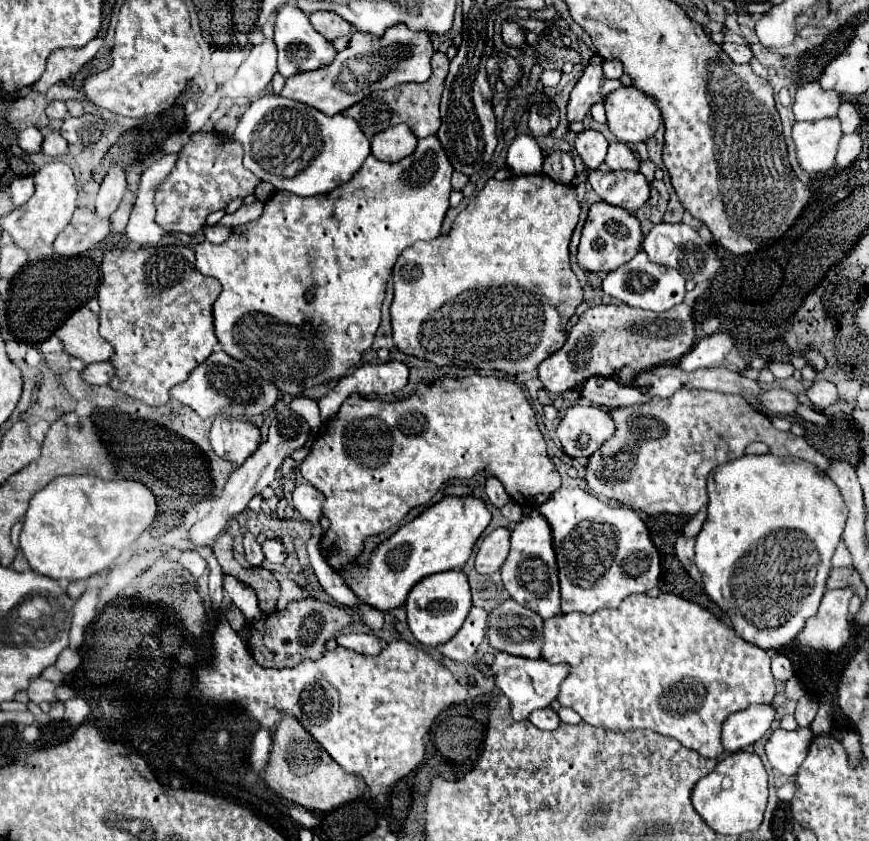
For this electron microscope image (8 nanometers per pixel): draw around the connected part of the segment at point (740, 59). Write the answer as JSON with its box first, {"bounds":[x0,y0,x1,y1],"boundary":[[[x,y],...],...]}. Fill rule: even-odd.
{"bounds":[724,43,754,63],"boundary":[[[724,43],[724,51],[732,57],[734,63],[750,63],[754,59],[754,53],[748,45],[734,45],[734,43]]]}

